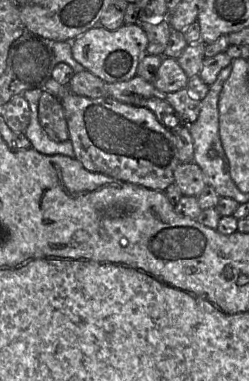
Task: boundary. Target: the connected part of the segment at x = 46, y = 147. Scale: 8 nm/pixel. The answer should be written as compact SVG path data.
M44 89L25 91L22 96L27 100L30 108L30 123L24 134L31 142L31 148L44 155L64 155L75 158L72 142L55 142L45 133L39 121L39 99Z

